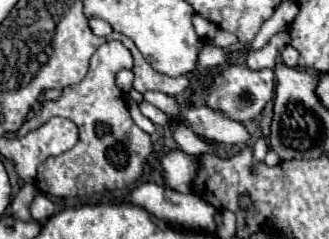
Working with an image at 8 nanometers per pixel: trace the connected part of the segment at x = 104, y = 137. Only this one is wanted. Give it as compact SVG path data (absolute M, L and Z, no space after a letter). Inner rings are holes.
M106 41L92 55L90 69L88 69L86 77L78 85L70 85L70 87L62 89L62 95L56 101L44 103L42 111L38 113L38 117L34 117L34 119L30 119L30 121L26 121L22 125L24 129L36 129L44 121L48 121L50 117L66 117L66 119L74 121L76 127L78 127L78 131L80 131L78 143L70 151L66 151L66 153L62 153L58 157L50 157L50 159L46 159L38 167L35 185L44 195L54 195L54 197L64 197L64 199L66 197L86 197L86 195L94 195L94 193L102 193L102 191L122 189L122 187L126 187L130 183L136 183L142 177L142 173L144 173L144 161L154 151L154 145L152 145L150 135L144 133L132 121L132 117L128 113L128 107L124 103L124 95L122 95L122 91L114 83L114 75L122 67L132 67L132 55L130 55L130 51L120 41Z

